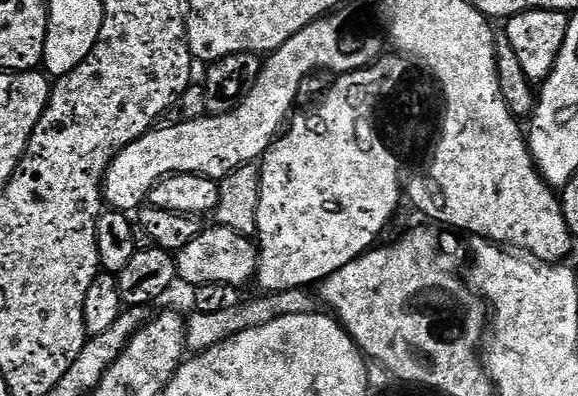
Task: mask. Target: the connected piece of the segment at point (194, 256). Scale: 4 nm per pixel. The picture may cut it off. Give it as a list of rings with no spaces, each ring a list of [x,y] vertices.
[[[218,226],[204,227],[175,256],[175,271],[180,281],[198,286],[203,284],[221,284],[239,288],[242,284],[252,283],[255,272],[259,269],[259,250],[256,241],[250,236],[237,234],[237,230]]]

